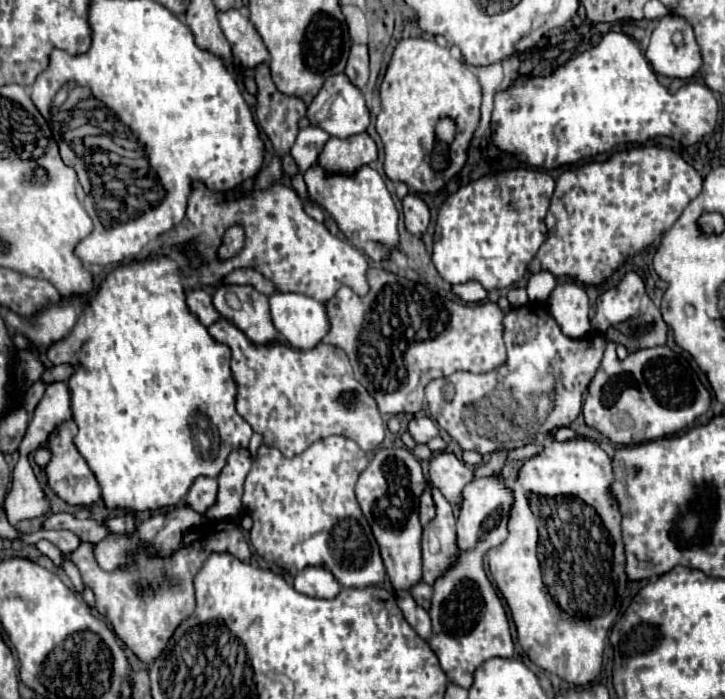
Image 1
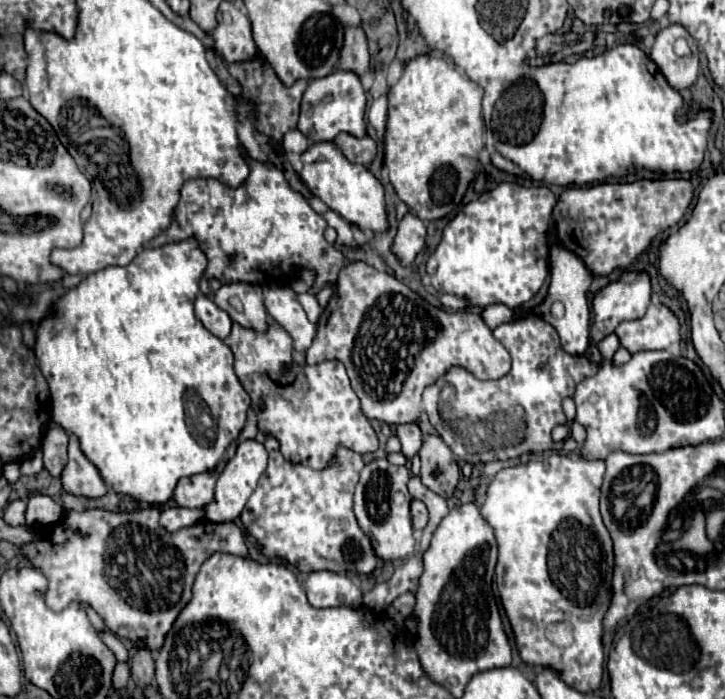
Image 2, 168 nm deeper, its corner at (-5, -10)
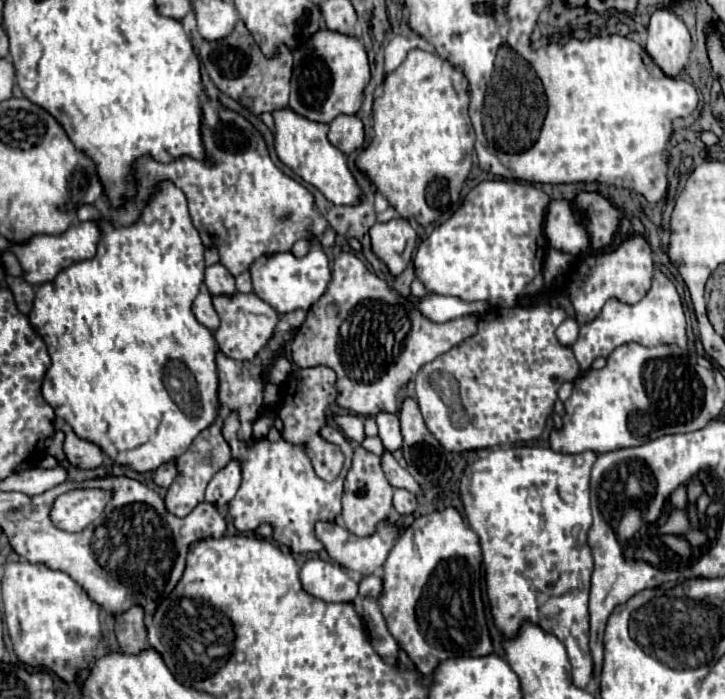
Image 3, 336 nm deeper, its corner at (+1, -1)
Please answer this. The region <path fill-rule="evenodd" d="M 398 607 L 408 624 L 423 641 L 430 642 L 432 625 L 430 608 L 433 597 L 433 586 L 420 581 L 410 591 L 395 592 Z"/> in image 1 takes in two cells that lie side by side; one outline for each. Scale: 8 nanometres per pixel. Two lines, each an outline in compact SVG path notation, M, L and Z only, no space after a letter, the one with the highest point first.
M420 581L420 583L410 589L409 593L419 607L423 607L424 610L430 612L433 597L432 585L427 585L426 582Z
M409 591L395 592L398 607L408 624L412 626L415 633L419 635L423 641L430 642L432 637L432 625L429 612L419 607L410 596Z

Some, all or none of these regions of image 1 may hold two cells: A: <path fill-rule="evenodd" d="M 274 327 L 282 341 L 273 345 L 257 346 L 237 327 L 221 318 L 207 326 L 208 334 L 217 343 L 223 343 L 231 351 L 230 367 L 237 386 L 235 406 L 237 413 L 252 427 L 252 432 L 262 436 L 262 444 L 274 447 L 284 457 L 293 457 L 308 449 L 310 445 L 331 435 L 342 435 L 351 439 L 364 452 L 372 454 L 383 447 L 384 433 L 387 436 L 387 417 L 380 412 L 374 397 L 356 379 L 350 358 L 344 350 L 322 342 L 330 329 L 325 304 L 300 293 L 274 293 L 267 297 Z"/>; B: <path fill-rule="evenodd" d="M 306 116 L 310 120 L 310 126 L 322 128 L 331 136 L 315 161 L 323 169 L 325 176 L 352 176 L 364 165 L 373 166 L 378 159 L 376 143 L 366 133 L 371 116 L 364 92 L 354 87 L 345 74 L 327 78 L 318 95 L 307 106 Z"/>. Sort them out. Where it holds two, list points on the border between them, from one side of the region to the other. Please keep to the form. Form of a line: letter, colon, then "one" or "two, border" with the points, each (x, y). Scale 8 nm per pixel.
A: two, border (282, 342), (302, 350), (308, 350), (318, 342), (321, 342)
B: two, border (365, 132), (358, 132), (343, 138), (331, 136)

